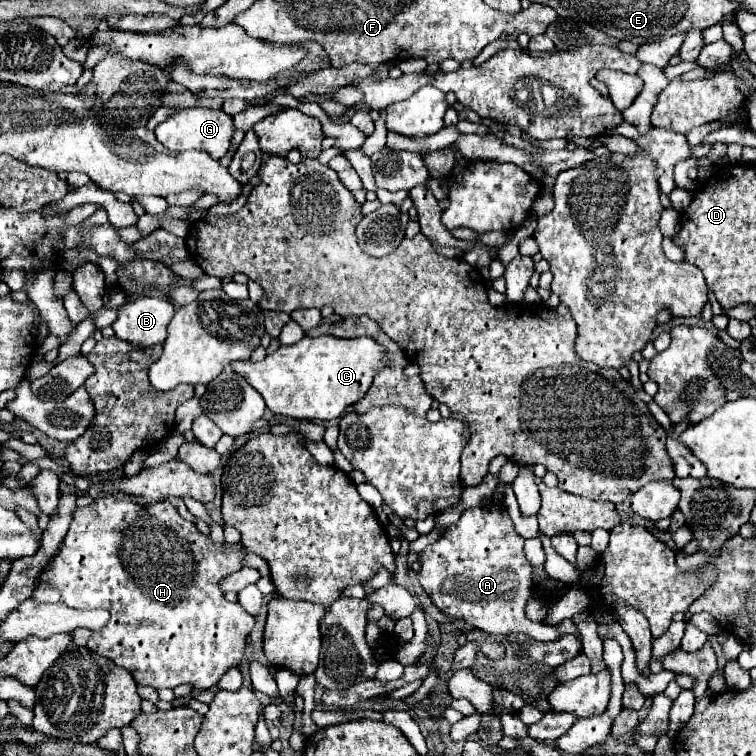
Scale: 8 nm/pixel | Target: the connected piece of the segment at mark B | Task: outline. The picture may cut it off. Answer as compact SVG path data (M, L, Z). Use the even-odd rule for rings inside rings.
M139 297L117 309L113 331L119 339L139 347L157 345L165 341L167 325L173 319L173 313L173 305L165 299Z

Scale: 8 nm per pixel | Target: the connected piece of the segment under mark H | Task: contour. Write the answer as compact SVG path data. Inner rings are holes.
M105 493L91 505L73 511L73 521L61 549L45 567L41 579L55 585L69 607L109 609L111 619L99 631L93 631L87 647L129 669L137 683L155 689L173 689L189 683L193 689L205 691L217 685L227 669L241 663L247 635L255 625L255 619L239 603L229 603L219 589L219 581L243 565L241 545L217 545L193 521L183 519L169 501L139 505L131 499Z

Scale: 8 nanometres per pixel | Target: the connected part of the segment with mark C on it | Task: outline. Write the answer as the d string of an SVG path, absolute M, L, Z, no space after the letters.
M333 335L303 337L295 345L281 345L263 361L233 361L231 369L259 391L267 407L293 419L329 421L359 401L373 383L375 371L383 363L383 347L369 337L337 339Z

